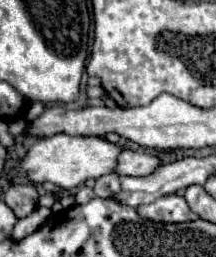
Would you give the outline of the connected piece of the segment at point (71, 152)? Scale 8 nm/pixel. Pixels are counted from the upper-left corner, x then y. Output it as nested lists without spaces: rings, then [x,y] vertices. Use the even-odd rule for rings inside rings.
[[[53,135],[39,139],[31,145],[31,149],[21,159],[17,173],[21,177],[27,177],[35,185],[43,183],[55,183],[67,191],[83,185],[87,179],[99,179],[103,175],[109,175],[115,171],[115,159],[119,155],[121,147],[113,145],[101,137],[71,137],[71,135]]]

